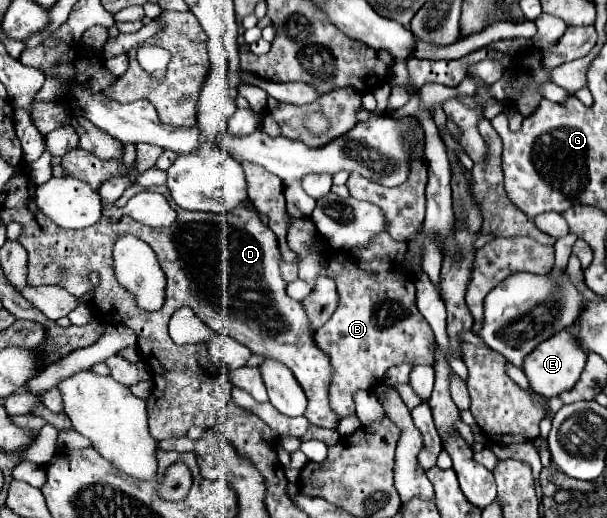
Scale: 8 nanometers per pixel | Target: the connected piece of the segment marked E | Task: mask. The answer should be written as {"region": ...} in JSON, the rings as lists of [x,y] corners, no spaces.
{"region":[[[560,331],[556,335],[552,335],[550,339],[542,341],[532,353],[528,353],[528,357],[524,359],[524,373],[528,377],[530,389],[538,395],[544,397],[554,397],[562,391],[568,391],[574,387],[574,383],[578,381],[582,369],[586,365],[586,353],[576,345],[574,337],[570,331]]]}

